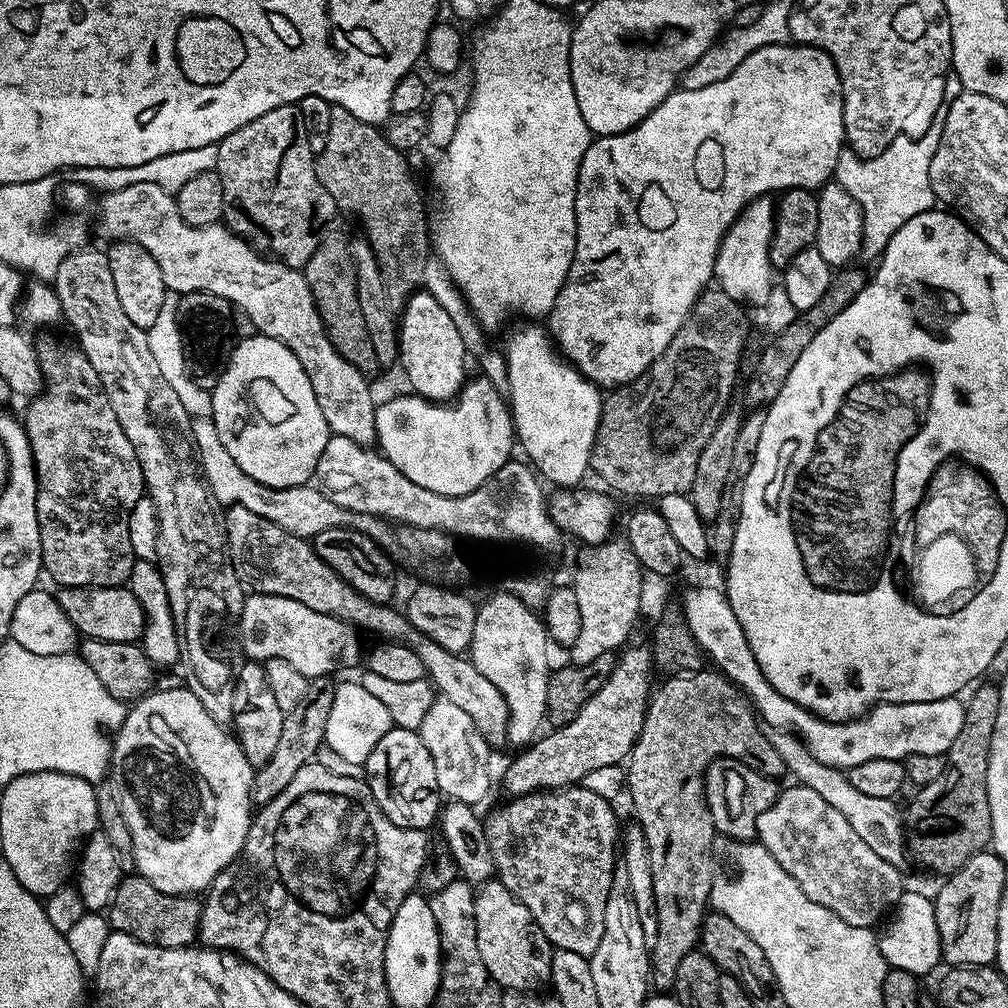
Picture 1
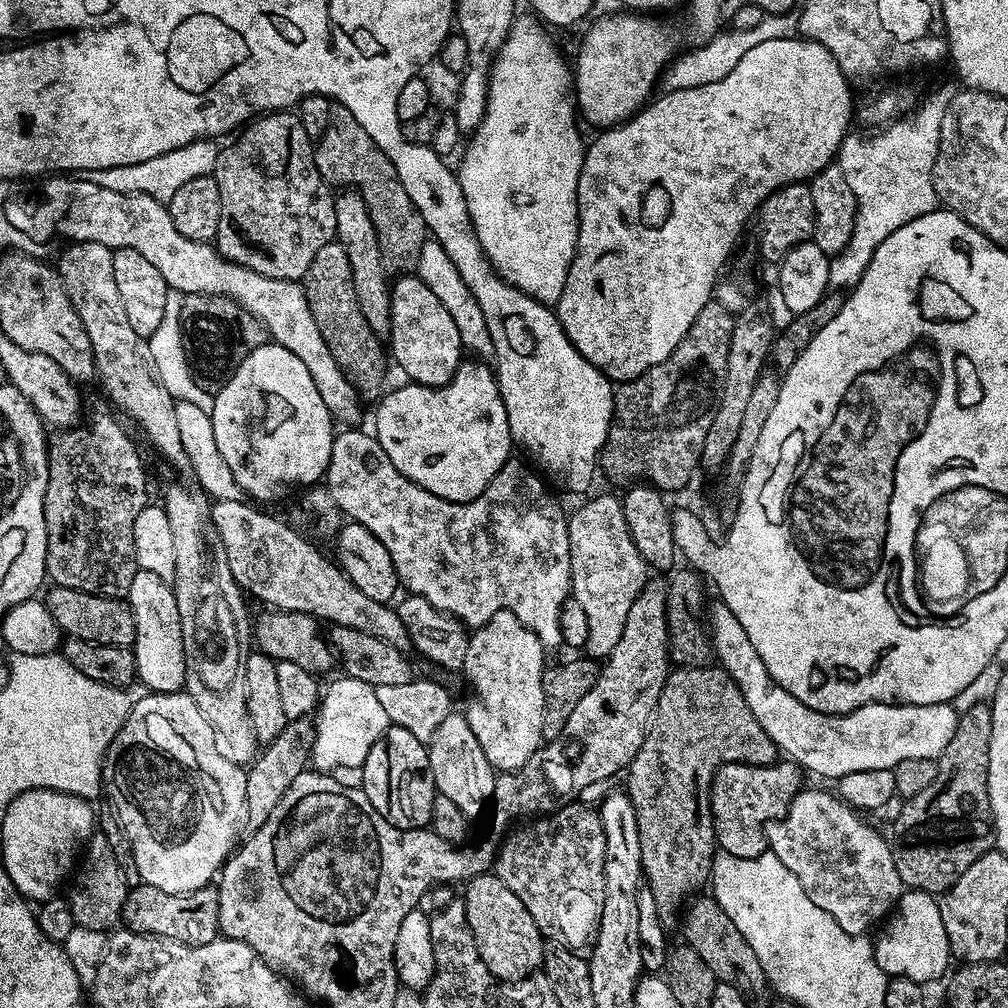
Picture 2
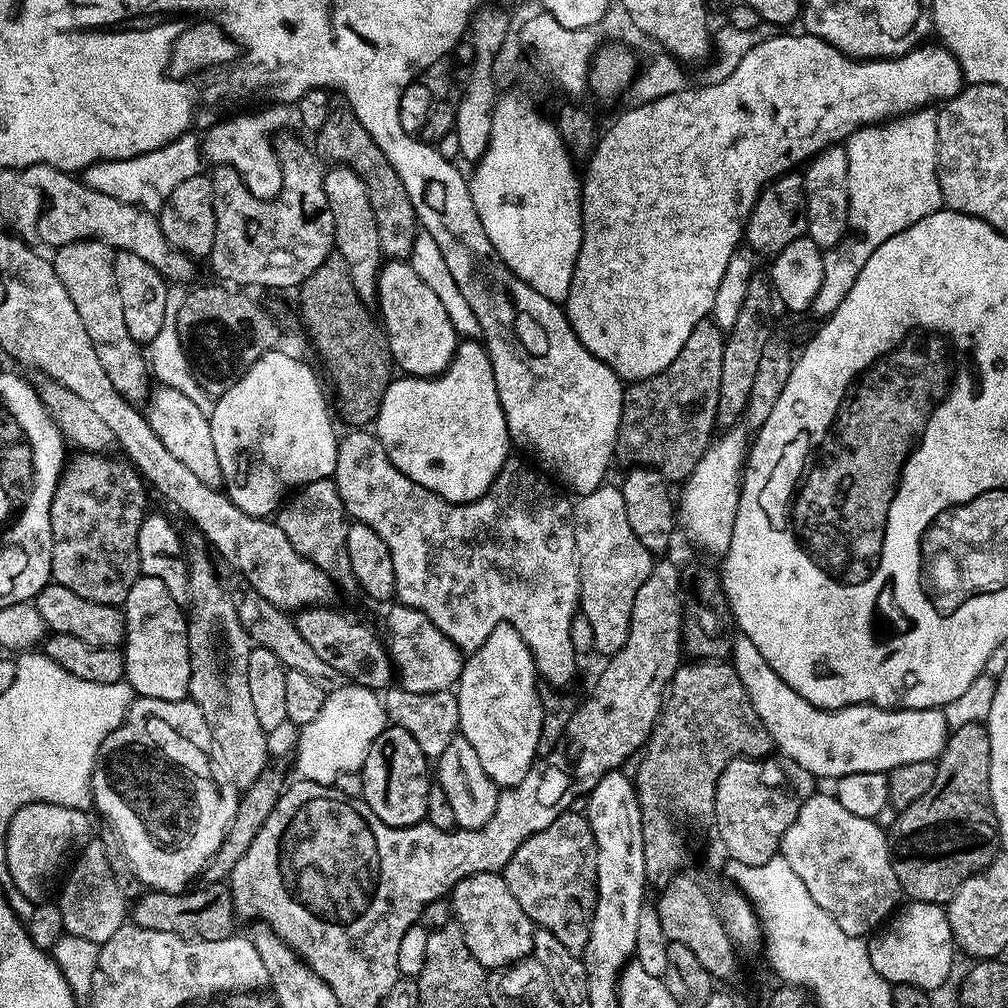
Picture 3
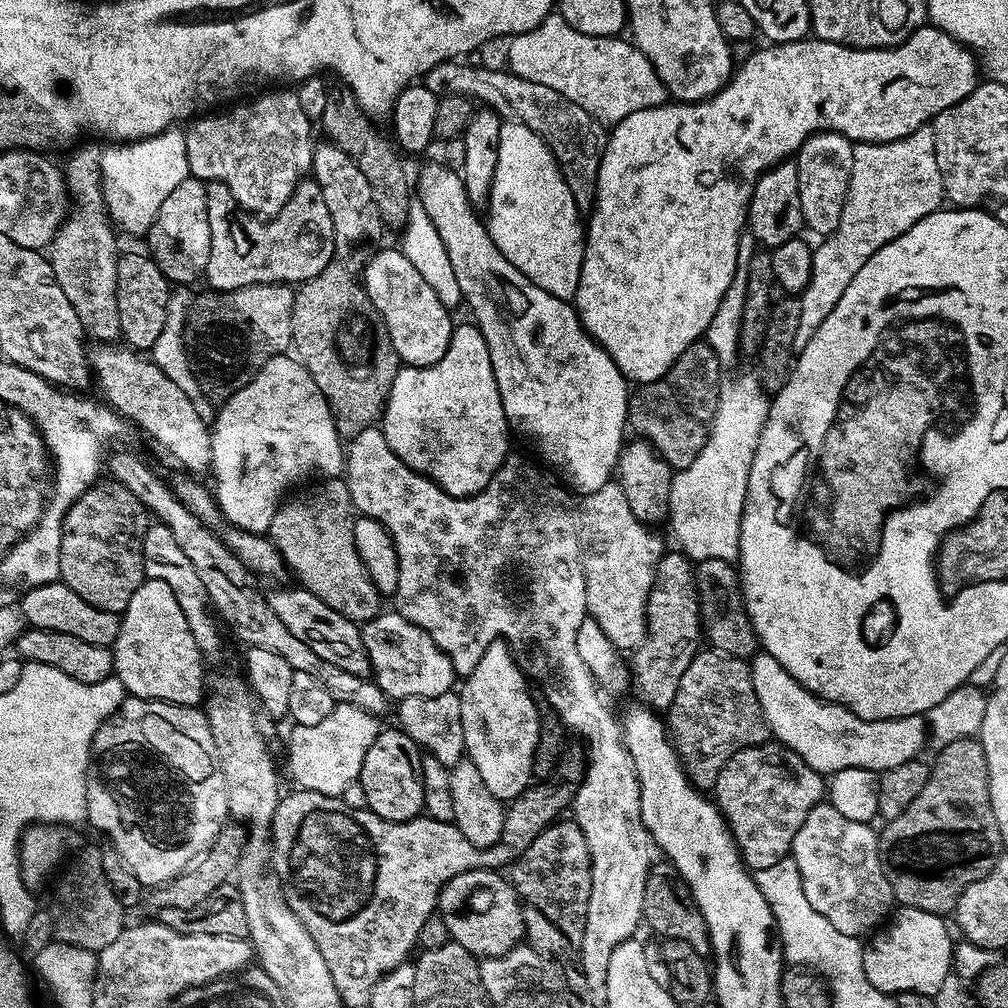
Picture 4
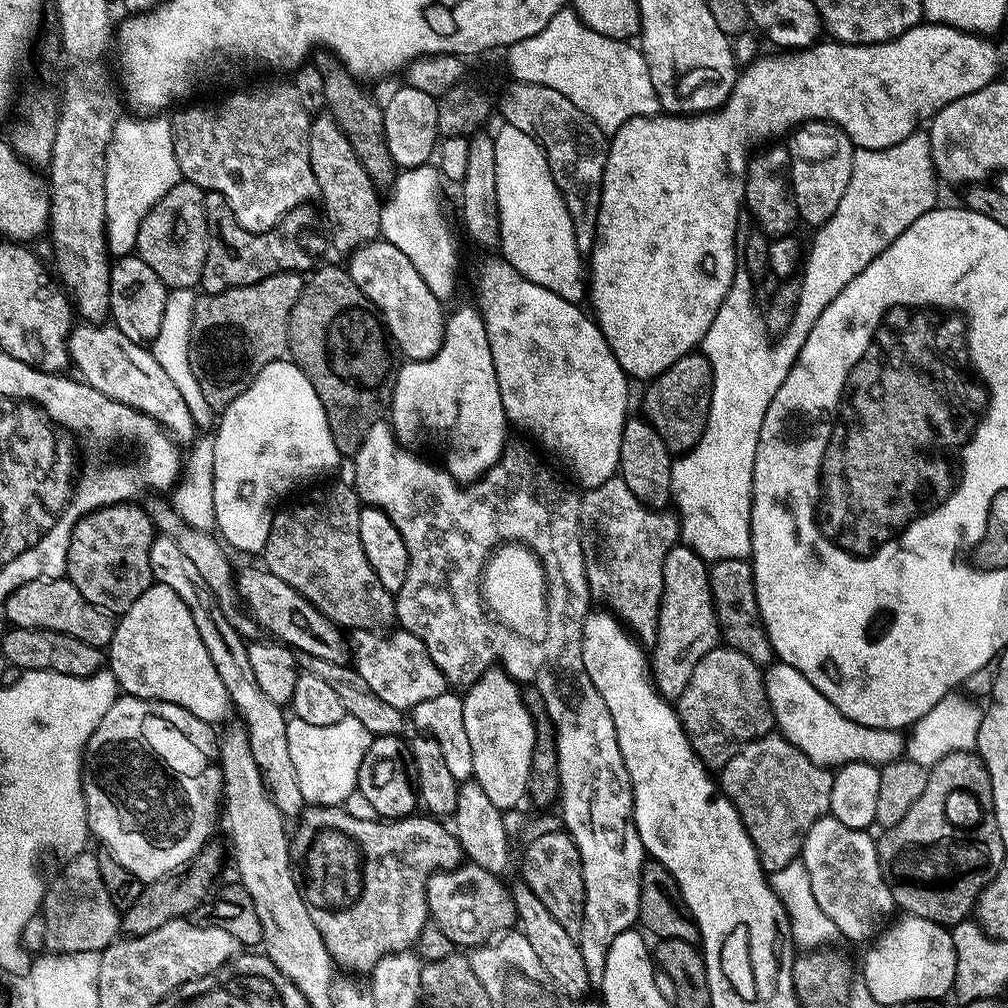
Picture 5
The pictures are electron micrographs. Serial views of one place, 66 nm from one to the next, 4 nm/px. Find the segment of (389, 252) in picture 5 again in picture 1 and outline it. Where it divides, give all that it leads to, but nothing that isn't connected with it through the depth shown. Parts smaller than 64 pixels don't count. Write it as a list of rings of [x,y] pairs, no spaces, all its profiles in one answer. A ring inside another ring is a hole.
[[[428,291],[415,292],[398,316],[400,333],[399,367],[404,367],[404,376],[415,395],[423,400],[451,402],[460,394],[466,383],[464,360],[466,351],[463,348],[460,333],[454,326],[453,319],[439,306],[437,299]]]

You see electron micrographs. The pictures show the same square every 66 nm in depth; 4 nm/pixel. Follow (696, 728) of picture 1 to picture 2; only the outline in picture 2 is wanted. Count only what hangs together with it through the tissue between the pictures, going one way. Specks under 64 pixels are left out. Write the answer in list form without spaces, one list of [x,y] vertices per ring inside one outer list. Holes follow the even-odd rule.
[[[680,666],[669,671],[666,682],[662,686],[662,694],[658,698],[658,706],[654,710],[651,722],[648,724],[646,738],[642,742],[642,746],[638,746],[638,754],[634,754],[634,758],[629,762],[626,769],[626,777],[628,776],[626,791],[632,800],[632,805],[636,811],[636,821],[638,822],[642,876],[646,881],[646,887],[650,890],[650,894],[654,894],[654,906],[658,906],[658,914],[662,918],[665,929],[672,930],[675,924],[677,927],[678,917],[683,913],[686,905],[703,889],[700,888],[703,884],[705,887],[709,883],[712,875],[712,859],[718,851],[716,831],[713,829],[711,801],[714,774],[722,764],[749,764],[750,766],[765,768],[768,764],[777,763],[777,760],[778,749],[775,742],[770,738],[770,734],[766,734],[766,730],[762,730],[762,726],[758,726],[758,718],[754,718],[750,706],[746,706],[746,698],[742,698],[742,690],[738,690],[734,678],[730,678],[730,674],[726,674],[724,668],[719,666],[711,668]]]

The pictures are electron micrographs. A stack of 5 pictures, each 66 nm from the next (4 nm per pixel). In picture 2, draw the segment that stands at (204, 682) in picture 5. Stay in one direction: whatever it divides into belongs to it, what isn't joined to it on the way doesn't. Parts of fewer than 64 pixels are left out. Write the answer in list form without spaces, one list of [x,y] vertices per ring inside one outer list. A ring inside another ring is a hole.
[[[137,570],[134,582],[130,582],[126,603],[134,614],[134,642],[131,649],[136,659],[136,680],[144,683],[148,687],[145,689],[152,694],[181,691],[186,678],[186,654],[182,646],[182,618],[178,618],[178,602],[171,583],[158,578],[158,574],[150,574],[150,570]]]

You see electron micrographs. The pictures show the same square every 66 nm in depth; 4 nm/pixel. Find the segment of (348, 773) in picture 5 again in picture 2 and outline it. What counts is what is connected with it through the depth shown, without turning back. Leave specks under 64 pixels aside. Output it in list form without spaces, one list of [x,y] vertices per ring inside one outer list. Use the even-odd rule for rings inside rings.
[[[341,677],[325,687],[318,706],[315,744],[310,761],[317,771],[331,772],[338,766],[363,767],[370,748],[390,726],[375,689],[361,679]]]

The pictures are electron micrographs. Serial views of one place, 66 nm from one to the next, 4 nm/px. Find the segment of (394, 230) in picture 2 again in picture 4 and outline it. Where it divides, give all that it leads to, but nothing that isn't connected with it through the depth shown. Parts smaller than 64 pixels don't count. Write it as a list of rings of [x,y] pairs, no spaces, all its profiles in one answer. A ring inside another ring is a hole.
[[[347,86],[339,87],[329,87],[326,94],[326,110],[318,122],[319,127],[324,127],[323,135],[342,150],[346,150],[346,154],[354,158],[358,170],[366,174],[366,182],[370,182],[370,190],[374,193],[374,202],[378,206],[378,214],[384,225],[389,229],[403,229],[408,207],[414,198],[410,193],[410,176],[408,180],[407,174],[404,173],[404,164],[400,161],[401,153],[389,137],[388,141],[372,125],[375,124],[373,117],[366,115],[362,106],[358,106],[358,98],[354,98],[350,89]]]

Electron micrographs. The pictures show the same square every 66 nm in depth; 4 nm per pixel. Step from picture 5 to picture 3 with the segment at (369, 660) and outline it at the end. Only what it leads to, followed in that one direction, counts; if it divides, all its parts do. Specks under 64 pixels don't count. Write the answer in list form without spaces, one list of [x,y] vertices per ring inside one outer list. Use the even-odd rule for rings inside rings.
[[[396,602],[388,612],[388,632],[392,635],[390,655],[395,667],[399,669],[399,687],[411,692],[442,692],[451,689],[460,679],[460,671],[464,669],[465,653],[460,651],[422,610],[414,610],[410,606]]]

